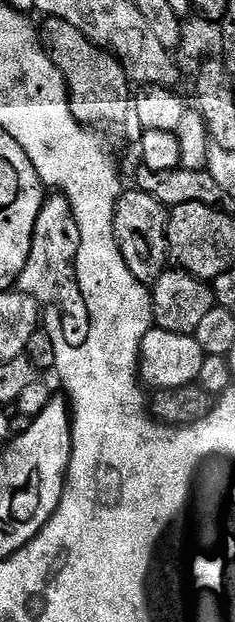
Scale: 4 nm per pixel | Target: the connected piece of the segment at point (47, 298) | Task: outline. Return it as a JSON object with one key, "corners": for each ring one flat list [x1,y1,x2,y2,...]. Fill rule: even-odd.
{"corners":[[62,193,50,194,36,219,35,231,32,233,32,245,28,253,28,259,23,271,18,277,18,290,22,293,33,295,34,298,43,305,55,305,59,307,61,315,61,337,62,344,68,349,78,349,83,347,84,340,87,339,90,330,90,312,87,311,87,303,82,299,82,293,77,286,74,277,75,262,79,247,79,231,75,223,73,212,70,209,69,200],[41,285,49,285,48,289,35,289]]}

